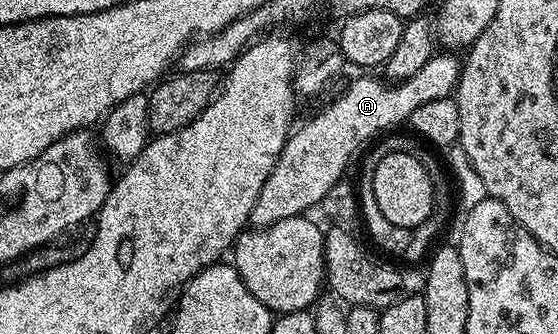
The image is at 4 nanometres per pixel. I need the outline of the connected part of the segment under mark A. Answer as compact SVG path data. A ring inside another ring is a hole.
M435 53L431 61L427 61L427 65L419 69L419 73L415 73L415 77L407 77L392 85L381 77L355 80L334 103L290 134L271 177L267 177L259 193L259 201L255 201L255 209L251 209L249 223L260 229L270 227L280 219L305 215L312 207L314 210L327 189L331 189L335 181L343 178L349 158L368 139L373 139L380 131L389 131L400 123L408 124L411 113L415 113L419 105L427 105L427 101L448 99L456 92L462 65L462 60L457 58L453 53Z

